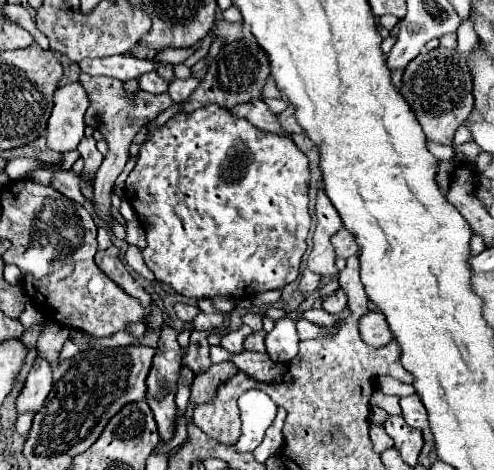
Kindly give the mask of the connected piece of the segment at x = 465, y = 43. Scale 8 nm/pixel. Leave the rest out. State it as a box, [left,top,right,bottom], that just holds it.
[456,18,478,52]

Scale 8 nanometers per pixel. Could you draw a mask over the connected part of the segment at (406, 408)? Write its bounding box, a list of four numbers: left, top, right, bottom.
[400,394,428,430]

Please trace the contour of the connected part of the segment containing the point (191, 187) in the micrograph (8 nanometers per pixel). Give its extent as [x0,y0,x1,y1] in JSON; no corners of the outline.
[126,104,310,300]

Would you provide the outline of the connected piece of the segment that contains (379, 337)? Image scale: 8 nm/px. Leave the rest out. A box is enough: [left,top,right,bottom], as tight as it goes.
[360,312,392,348]

